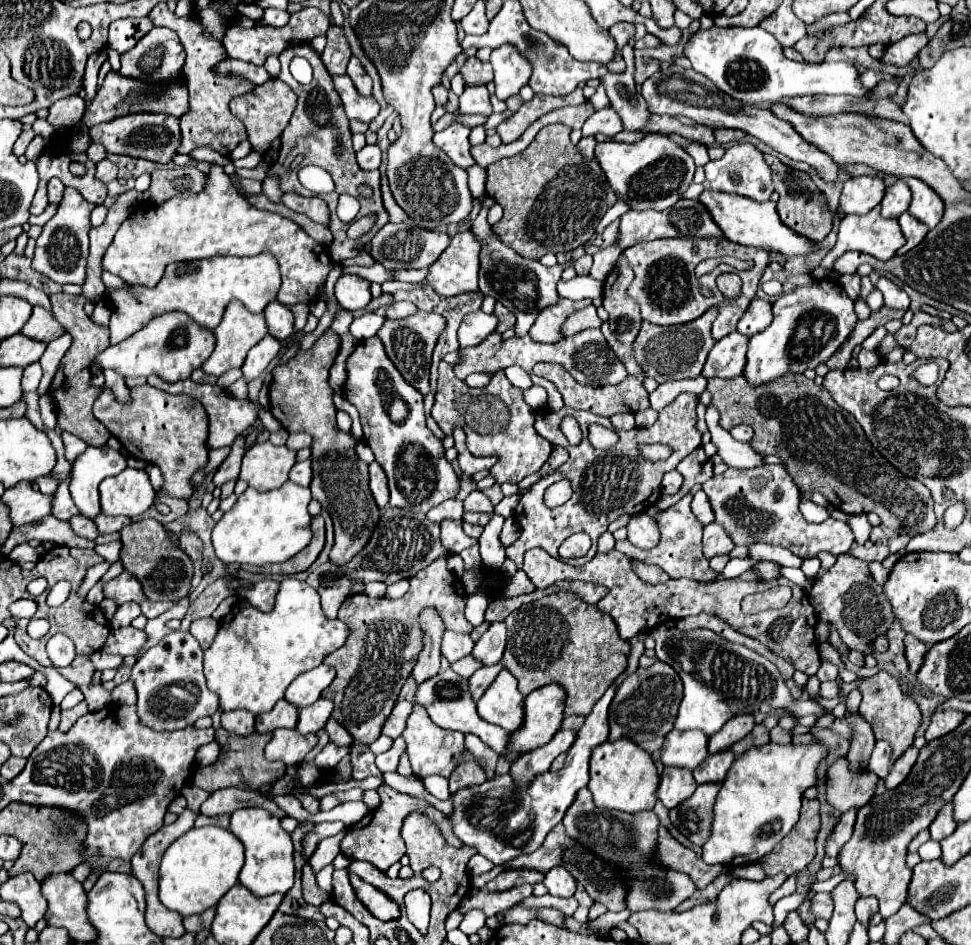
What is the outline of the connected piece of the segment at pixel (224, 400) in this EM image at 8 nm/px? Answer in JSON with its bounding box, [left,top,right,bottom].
[148,378,266,448]

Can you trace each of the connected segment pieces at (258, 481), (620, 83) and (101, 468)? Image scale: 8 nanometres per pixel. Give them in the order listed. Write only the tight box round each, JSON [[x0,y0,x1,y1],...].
[[240,442,296,492],[600,46,650,132],[70,446,126,520]]

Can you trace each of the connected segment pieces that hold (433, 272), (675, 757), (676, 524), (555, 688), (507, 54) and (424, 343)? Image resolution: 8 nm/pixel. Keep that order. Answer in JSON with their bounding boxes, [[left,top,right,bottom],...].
[[426,230,482,296],[660,730,708,770],[616,494,716,580],[512,684,566,754],[490,44,530,100],[378,312,446,394]]

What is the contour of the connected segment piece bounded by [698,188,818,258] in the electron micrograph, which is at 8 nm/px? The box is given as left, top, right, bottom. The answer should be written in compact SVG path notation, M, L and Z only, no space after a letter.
M706 188L698 200L710 210L714 222L722 228L724 236L730 242L754 246L754 248L776 250L776 252L780 252L788 258L796 258L796 256L806 258L806 256L814 254L816 248L818 248L816 242L804 240L800 234L792 232L792 228L788 228L788 226L784 226L784 222L780 222L776 202L772 202L772 200L756 202L752 198L744 198L744 196L738 196L738 194L724 194L724 192L716 192L712 188Z

